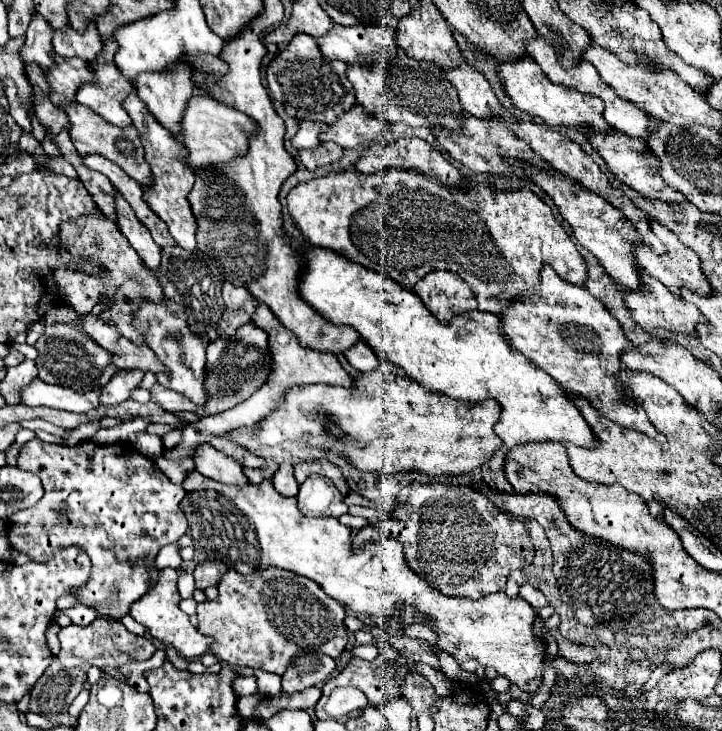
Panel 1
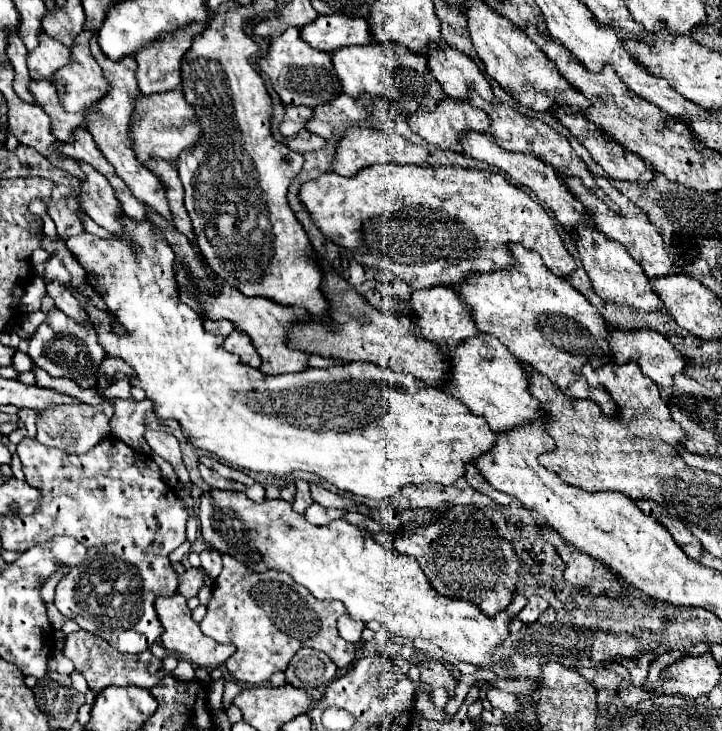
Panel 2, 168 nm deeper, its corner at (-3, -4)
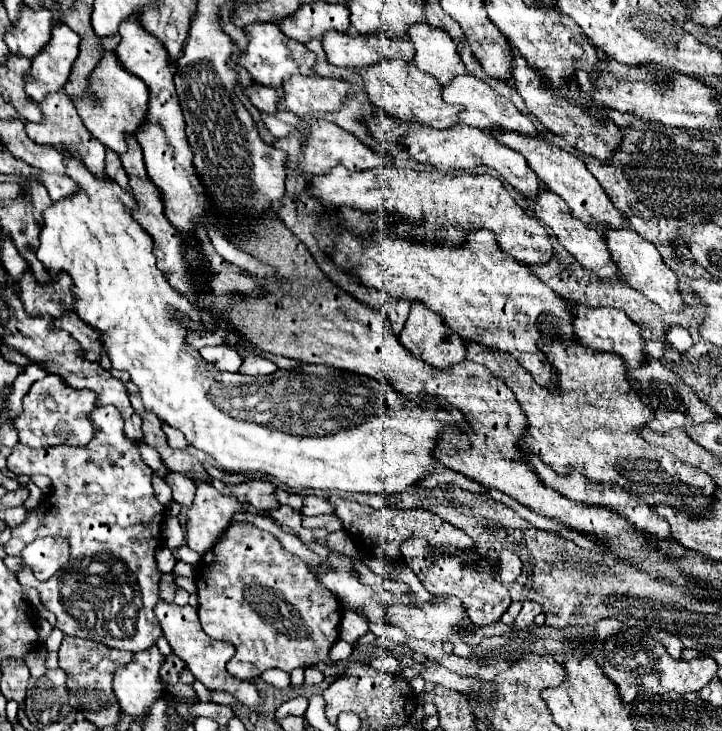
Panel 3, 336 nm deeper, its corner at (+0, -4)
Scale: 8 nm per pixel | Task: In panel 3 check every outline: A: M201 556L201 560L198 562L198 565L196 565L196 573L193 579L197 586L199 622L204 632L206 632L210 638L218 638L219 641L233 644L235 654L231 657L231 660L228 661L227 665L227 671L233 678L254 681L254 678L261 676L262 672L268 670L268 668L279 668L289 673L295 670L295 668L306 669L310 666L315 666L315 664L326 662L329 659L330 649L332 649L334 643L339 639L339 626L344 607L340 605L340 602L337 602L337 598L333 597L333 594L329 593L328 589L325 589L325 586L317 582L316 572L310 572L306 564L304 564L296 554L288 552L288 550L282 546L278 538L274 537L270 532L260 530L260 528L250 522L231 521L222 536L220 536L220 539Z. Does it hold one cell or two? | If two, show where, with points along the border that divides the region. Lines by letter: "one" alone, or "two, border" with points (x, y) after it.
A: one

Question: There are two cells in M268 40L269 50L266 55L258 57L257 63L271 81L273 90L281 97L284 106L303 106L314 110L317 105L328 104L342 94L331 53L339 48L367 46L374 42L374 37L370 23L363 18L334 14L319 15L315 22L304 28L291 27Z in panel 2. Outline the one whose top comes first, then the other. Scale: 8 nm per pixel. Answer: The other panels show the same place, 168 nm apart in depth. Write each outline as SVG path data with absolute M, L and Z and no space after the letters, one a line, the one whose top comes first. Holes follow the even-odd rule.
M341 14L319 15L315 22L300 29L301 38L311 48L331 54L339 48L367 46L374 42L370 23L363 18Z
M291 27L268 40L269 50L266 55L258 57L257 63L271 81L273 90L281 97L284 106L303 106L314 110L317 105L328 104L331 99L342 94L331 54L311 48L301 38L300 29Z

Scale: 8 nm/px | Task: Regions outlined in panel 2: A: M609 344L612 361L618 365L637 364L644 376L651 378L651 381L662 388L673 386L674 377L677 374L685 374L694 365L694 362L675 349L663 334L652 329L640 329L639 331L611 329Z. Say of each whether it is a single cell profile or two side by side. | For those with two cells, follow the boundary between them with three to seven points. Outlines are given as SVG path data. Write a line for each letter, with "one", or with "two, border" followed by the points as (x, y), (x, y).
A: one

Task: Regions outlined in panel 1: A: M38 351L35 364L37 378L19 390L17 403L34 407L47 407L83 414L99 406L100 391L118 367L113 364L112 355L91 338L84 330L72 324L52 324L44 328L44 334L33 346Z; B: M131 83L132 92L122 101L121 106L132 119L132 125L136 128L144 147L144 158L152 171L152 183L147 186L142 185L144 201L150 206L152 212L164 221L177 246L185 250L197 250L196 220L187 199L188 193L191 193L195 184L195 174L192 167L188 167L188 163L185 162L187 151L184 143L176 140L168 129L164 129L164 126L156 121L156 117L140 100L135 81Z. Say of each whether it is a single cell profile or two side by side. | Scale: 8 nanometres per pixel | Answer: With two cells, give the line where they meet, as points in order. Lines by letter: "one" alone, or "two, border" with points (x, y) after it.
A: two, border (37, 378), (39, 377), (47, 383), (63, 385), (79, 392), (98, 391)
B: one

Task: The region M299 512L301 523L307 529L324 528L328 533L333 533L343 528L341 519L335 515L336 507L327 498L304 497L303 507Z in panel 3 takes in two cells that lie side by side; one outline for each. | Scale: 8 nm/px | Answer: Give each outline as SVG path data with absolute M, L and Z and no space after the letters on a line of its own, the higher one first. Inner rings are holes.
M318 496L304 497L303 507L299 510L301 517L316 515L335 514L336 507L332 505L327 498Z
M335 514L301 517L301 523L307 529L324 528L328 533L343 528L341 519Z

